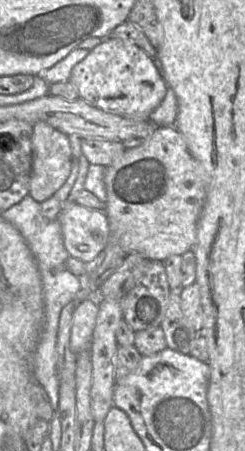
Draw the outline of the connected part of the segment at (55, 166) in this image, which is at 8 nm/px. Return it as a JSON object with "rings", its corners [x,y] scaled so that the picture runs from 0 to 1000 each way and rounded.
{"rings":[[[147,271],[131,299],[131,379],[118,435],[163,452],[220,435],[278,397],[294,373],[294,333],[278,302],[188,271]]]}

